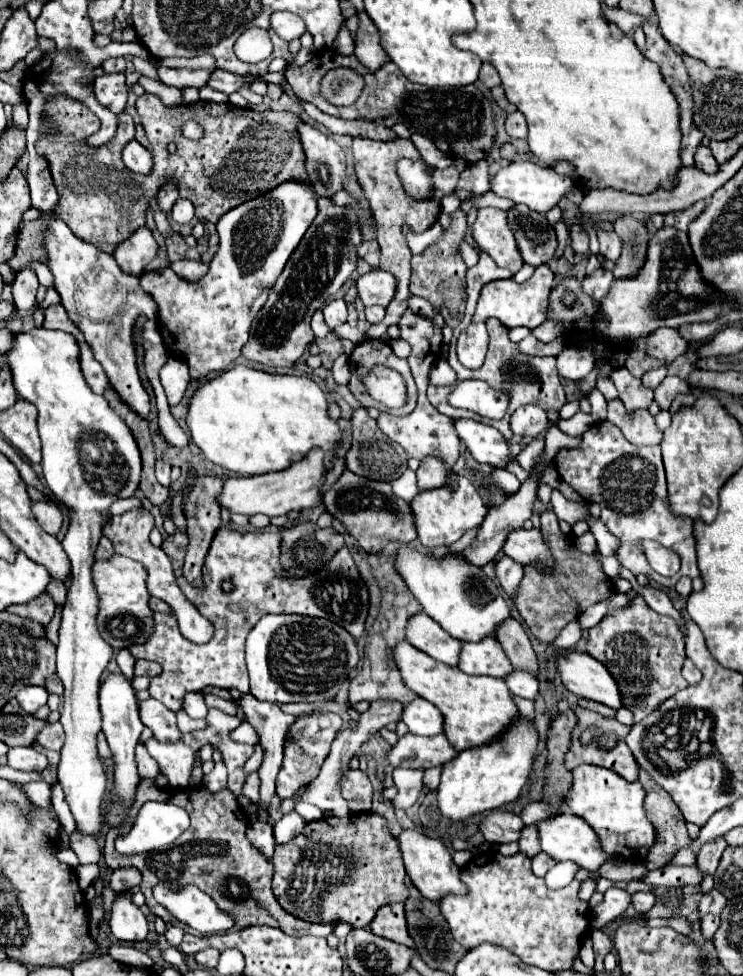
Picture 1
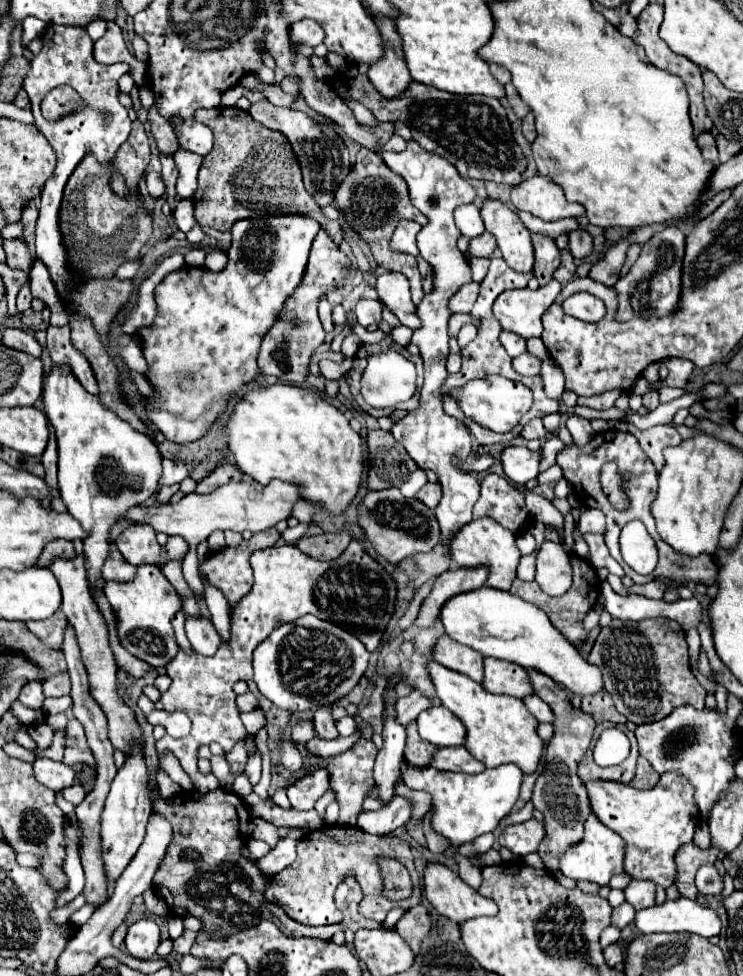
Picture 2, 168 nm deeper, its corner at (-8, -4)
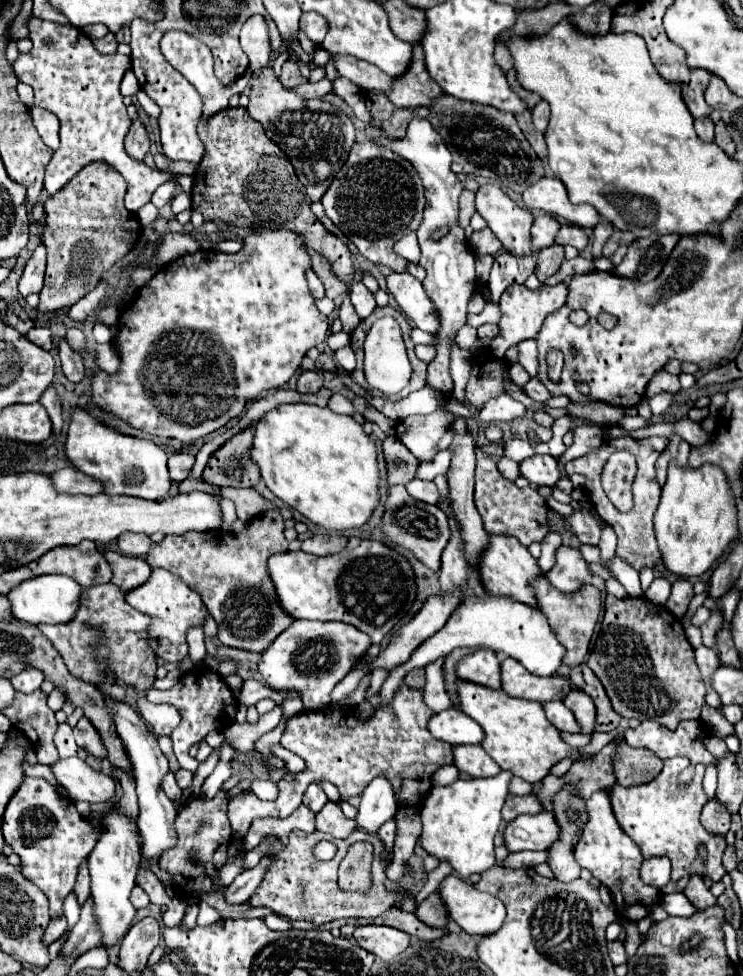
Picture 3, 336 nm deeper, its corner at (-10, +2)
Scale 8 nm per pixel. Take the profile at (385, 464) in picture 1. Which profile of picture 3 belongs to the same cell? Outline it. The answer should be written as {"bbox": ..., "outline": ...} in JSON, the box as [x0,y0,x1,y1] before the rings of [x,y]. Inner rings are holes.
{"bbox":[383,436,419,484],"outline":[[[389,436],[383,442],[383,454],[387,462],[387,482],[389,484],[403,484],[415,478],[415,472],[419,468],[419,460],[411,456],[411,452],[395,438]]]}

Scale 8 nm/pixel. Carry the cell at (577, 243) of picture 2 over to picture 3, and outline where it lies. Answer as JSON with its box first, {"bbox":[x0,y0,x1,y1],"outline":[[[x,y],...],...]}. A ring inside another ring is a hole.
{"bbox":[555,224,587,250],"outline":[[[563,224],[555,236],[555,244],[561,246],[575,246],[577,250],[583,250],[587,246],[587,234],[583,232],[583,228],[575,226],[575,224]]]}

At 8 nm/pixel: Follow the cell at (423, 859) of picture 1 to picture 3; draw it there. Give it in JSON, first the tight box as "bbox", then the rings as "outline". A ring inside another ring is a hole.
{"bbox":[439,876,505,936],"outline":[[[447,876],[439,892],[449,910],[449,916],[471,936],[491,936],[505,920],[505,906],[487,892],[475,890],[469,882]]]}

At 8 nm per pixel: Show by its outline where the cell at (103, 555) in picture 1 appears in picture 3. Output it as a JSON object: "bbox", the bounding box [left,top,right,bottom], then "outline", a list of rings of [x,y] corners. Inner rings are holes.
{"bbox":[105,552,151,592],"outline":[[[107,552],[105,558],[113,570],[111,582],[119,586],[123,592],[131,592],[131,588],[145,584],[151,576],[151,566],[145,558],[131,558],[119,552]]]}

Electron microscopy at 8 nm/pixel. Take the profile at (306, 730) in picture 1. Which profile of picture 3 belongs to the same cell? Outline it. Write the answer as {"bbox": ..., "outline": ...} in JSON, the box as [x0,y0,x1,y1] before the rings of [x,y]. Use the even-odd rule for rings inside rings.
{"bbox":[303,784,327,814],"outline":[[[311,784],[303,796],[303,804],[309,806],[317,814],[327,804],[327,796],[323,794],[323,790],[317,784]]]}

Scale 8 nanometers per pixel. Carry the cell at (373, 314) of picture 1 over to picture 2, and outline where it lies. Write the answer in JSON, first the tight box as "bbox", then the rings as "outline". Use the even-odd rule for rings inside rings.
{"bbox":[355,300,383,328],"outline":[[[359,300],[355,312],[357,312],[357,322],[361,326],[365,326],[365,328],[371,326],[373,322],[381,322],[383,320],[381,318],[383,306],[381,306],[379,300]]]}

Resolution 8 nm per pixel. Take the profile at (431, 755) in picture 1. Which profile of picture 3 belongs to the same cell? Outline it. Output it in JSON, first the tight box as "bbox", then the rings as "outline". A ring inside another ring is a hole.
{"bbox":[455,746,501,778],"outline":[[[455,746],[455,766],[473,778],[491,778],[501,768],[483,752],[481,746]]]}

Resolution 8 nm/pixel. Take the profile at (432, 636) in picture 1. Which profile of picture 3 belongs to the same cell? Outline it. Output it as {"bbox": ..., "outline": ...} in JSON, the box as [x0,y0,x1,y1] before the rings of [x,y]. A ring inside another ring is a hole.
{"bbox":[457,650,501,690],"outline":[[[477,650],[465,656],[457,664],[457,674],[461,680],[483,684],[487,688],[501,690],[501,676],[499,676],[499,658],[491,650]]]}

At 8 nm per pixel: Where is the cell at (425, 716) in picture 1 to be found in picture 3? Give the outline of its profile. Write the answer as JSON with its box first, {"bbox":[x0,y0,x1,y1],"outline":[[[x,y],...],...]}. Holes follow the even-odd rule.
{"bbox":[429,708,483,746],"outline":[[[451,708],[435,714],[429,720],[429,730],[435,738],[445,740],[453,746],[483,742],[483,730],[479,728],[479,724],[475,724],[475,720],[459,708]]]}

